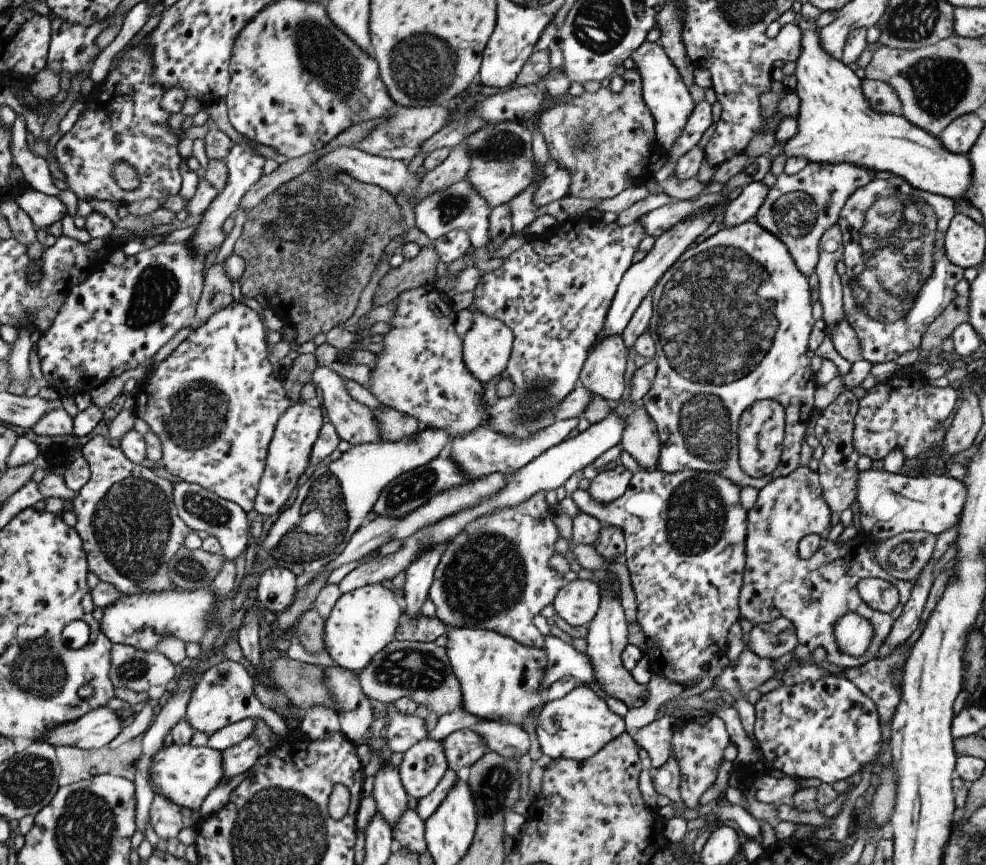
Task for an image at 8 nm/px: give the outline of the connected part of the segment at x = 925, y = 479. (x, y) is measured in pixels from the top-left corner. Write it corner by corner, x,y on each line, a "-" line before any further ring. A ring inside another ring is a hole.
871,467
859,471
856,486
860,531
874,541
884,541
906,531
924,531
938,536
957,526
967,499
964,481
946,475
904,475

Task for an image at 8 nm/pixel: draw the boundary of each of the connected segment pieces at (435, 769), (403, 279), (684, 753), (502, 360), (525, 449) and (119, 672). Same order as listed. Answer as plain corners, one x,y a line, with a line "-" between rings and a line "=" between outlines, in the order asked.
426,738
404,753
399,775
407,794
420,800
436,788
448,769
442,742
=
432,244
429,247
421,247
420,252
413,259
404,259
399,267
391,268
375,290
374,307
393,302
402,291
432,284
438,262
440,257
=
712,715
701,725
696,721
678,720
671,738
671,750
680,766
681,798
689,809
699,808
698,800
714,784
717,768
723,761
723,750
730,742
725,722
718,715
=
473,304
468,308
472,313
472,326
461,338
463,344
463,359
466,368
483,385
499,376
507,367
513,347
514,335
501,320
481,313
=
579,419
556,421
529,439
516,439
515,437
497,433
495,430
488,428
488,426
480,427
479,429
471,430
471,433
466,433
462,437
454,437
452,439
450,457
463,474
470,479
477,479
490,473
516,472
526,466
531,460
540,456
544,451
565,441
568,434
576,428
=
115,644
111,650
110,680
114,688
147,691
152,686
168,686
176,668
160,652
145,653
130,645

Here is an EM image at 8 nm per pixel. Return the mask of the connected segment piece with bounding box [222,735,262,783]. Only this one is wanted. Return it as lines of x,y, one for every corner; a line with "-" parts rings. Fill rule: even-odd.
252,735
223,750
222,782
224,783
227,779
232,779
237,774
242,774
249,770
260,756
260,748
262,748
262,744

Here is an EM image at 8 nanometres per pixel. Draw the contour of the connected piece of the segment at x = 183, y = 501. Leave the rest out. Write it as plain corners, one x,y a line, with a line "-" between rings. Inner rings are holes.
182,480
173,484
173,501
180,518
188,528
192,531
208,532
220,541
224,557
235,562
240,552
249,545
251,526
248,526
248,516
235,502
224,500
196,483

